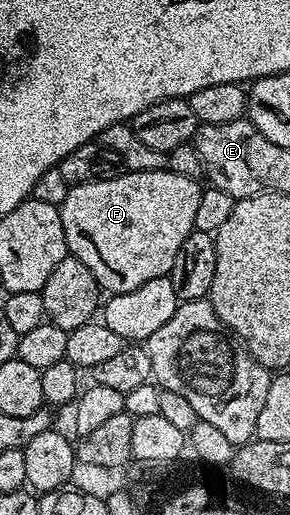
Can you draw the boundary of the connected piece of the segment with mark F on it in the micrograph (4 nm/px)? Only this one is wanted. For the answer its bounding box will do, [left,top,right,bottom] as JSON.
[58,168,203,294]

